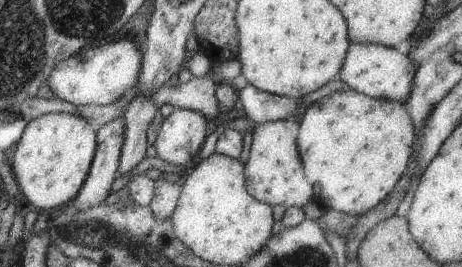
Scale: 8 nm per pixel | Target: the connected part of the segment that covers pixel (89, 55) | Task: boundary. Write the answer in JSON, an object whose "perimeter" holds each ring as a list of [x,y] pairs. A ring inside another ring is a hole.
{"perimeter":[[[119,39],[104,45],[91,45],[57,63],[46,84],[55,97],[77,105],[107,105],[118,101],[127,89],[138,84],[141,52],[129,39]]]}

